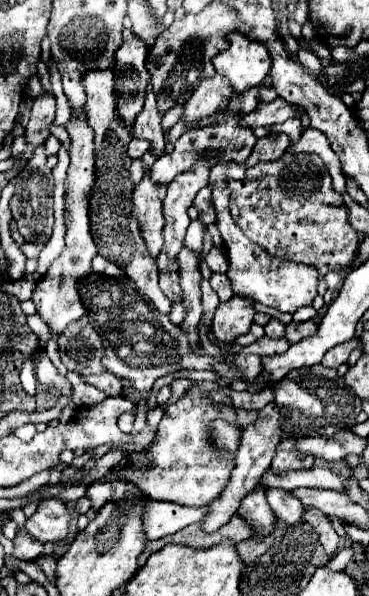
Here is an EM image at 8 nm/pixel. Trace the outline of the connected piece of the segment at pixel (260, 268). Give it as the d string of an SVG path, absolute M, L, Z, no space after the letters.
M280 133L278 137L264 137L264 139L258 139L256 141L256 147L252 149L250 157L246 159L246 163L228 163L228 165L222 165L222 163L216 163L212 169L210 169L210 179L208 179L208 185L212 187L212 203L214 203L214 209L216 209L216 215L218 215L218 229L222 233L222 239L224 239L224 247L228 249L228 279L232 283L232 291L234 295L244 295L248 299L254 299L262 305L268 305L268 307L276 307L284 313L294 313L298 311L300 307L306 307L306 305L312 305L314 297L318 295L318 271L310 265L302 265L302 263L290 263L290 261L282 261L282 259L276 259L276 257L270 257L260 245L252 243L242 231L240 227L232 221L230 217L230 209L228 209L228 187L224 183L224 177L234 177L234 179L242 179L244 177L244 171L248 167L254 167L256 163L260 161L276 161L284 155L288 147L288 137L284 133Z

